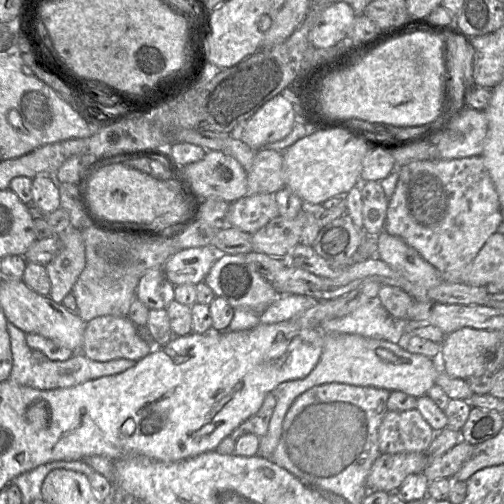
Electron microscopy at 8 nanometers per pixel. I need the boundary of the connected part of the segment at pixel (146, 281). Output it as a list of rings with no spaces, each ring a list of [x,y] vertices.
[[[162,267],[148,270],[136,288],[138,298],[148,309],[162,309],[174,300],[175,286],[166,278]]]

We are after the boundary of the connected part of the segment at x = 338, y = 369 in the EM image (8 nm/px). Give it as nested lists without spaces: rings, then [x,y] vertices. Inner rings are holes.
[[[325,333],[320,360],[304,378],[280,383],[273,391],[277,403],[270,419],[268,431],[260,437],[258,455],[271,459],[282,433],[285,415],[295,399],[308,389],[327,383],[343,383],[355,386],[376,387],[389,391],[402,391],[413,397],[426,395],[436,385],[441,370],[438,359],[411,353],[398,343],[368,338],[357,334]]]

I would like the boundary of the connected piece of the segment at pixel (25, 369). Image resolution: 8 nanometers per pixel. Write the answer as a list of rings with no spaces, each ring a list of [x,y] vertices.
[[[8,321],[7,329],[10,337],[12,353],[12,369],[9,380],[23,386],[39,390],[70,388],[86,381],[124,372],[136,364],[135,360],[119,358],[105,362],[95,361],[81,352],[75,352],[72,357],[64,361],[39,361],[32,355],[32,349],[26,342],[26,333]]]

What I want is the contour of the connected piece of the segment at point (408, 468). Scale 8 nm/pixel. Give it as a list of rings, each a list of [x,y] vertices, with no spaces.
[[[425,452],[382,454],[371,467],[367,488],[369,491],[395,492],[408,476],[423,472],[426,466]]]

